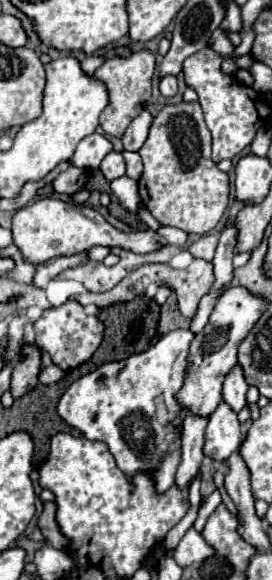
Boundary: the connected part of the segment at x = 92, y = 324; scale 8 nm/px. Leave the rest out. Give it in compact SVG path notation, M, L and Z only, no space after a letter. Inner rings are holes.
M66 301L60 307L46 309L40 319L34 323L36 331L36 345L42 351L48 351L54 365L58 365L64 371L70 371L74 367L80 367L84 361L88 361L94 351L98 349L104 333L104 325L96 315L88 315L84 307L78 301Z

